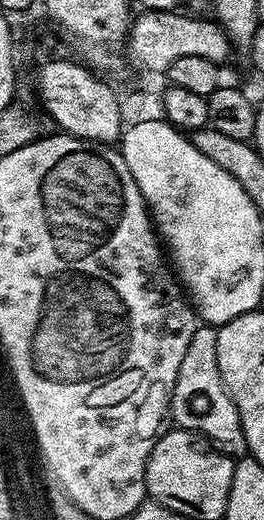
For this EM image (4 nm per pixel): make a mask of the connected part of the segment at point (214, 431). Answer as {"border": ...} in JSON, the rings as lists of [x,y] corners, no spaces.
{"border":[[[199,326],[188,342],[184,362],[180,362],[180,374],[174,383],[174,393],[170,399],[169,415],[179,429],[196,432],[199,436],[213,442],[219,452],[231,458],[247,455],[246,439],[240,422],[240,414],[220,378],[220,366],[216,362],[216,338],[218,328]]]}

